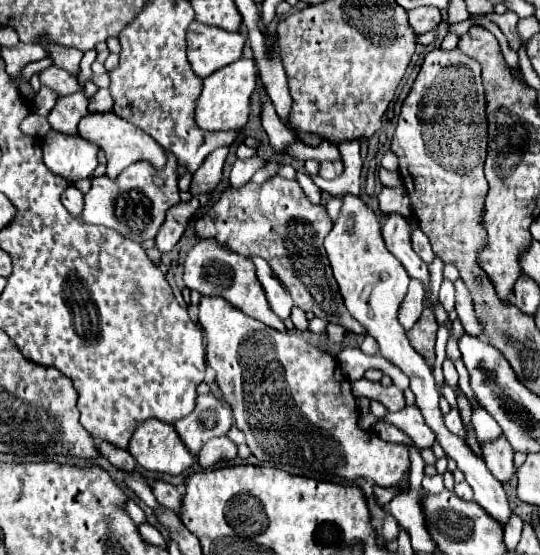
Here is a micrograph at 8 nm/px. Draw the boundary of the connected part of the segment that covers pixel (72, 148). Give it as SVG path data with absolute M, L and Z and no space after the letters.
M48 131L42 137L42 151L46 167L72 183L88 179L98 165L98 145L80 135Z

